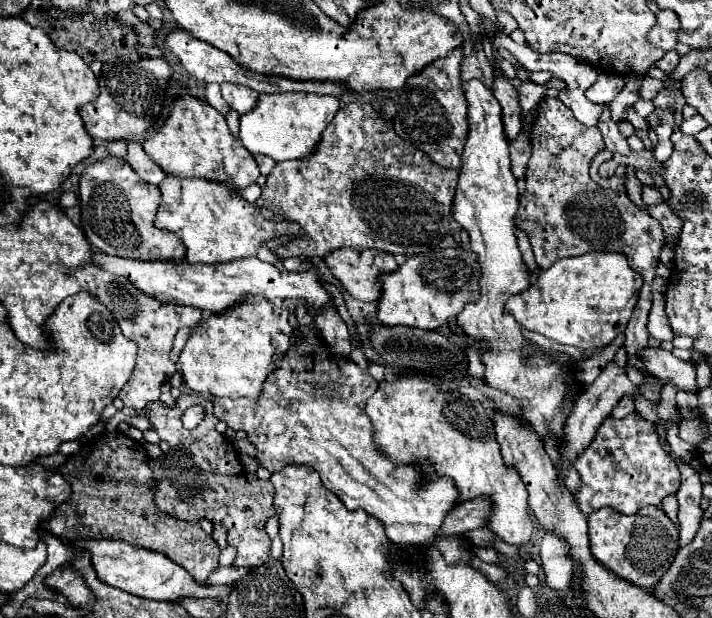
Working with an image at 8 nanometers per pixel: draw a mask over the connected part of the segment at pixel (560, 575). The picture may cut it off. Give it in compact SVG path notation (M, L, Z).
M544 536L540 544L540 558L546 584L552 590L568 592L568 580L572 578L572 568L568 568L568 560L564 560L564 544L560 544L560 540L552 540L552 536Z

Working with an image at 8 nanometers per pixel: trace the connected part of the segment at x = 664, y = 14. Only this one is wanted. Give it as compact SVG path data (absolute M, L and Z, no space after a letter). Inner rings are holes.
M658 10L656 12L656 24L654 28L648 32L648 42L652 46L658 46L662 50L674 50L676 46L676 28L678 28L678 20L676 14L672 10Z

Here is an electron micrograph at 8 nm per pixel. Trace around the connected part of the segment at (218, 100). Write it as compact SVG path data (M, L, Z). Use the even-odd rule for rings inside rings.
M208 84L208 88L206 88L206 102L210 106L214 106L222 116L230 114L228 102L224 102L224 98L220 96L220 86L218 84Z

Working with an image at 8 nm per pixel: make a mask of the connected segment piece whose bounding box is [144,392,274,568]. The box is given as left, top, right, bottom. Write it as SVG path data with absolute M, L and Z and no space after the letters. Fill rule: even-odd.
M182 392L174 408L162 402L152 402L146 408L146 416L156 426L160 434L160 448L164 456L150 460L150 468L156 472L156 506L188 522L200 522L208 518L210 522L224 524L228 528L228 544L238 548L238 558L232 566L260 566L270 558L270 538L264 530L266 520L274 514L274 486L272 482L248 482L238 458L238 452L230 440L216 432L218 418L212 412L212 402L208 396L196 396L194 392ZM188 406L202 406L206 416L194 428L186 430L182 426L182 414Z

